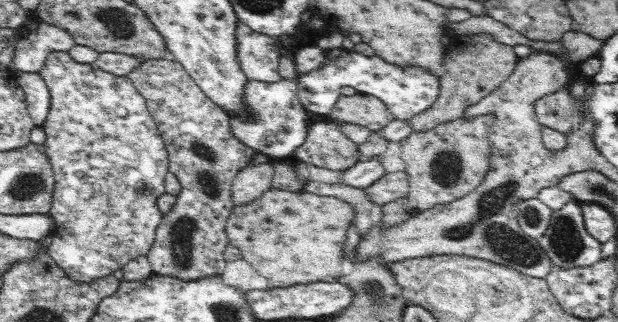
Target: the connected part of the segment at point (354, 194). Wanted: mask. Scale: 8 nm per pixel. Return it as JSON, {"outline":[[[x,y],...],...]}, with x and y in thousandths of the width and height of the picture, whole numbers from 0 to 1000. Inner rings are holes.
{"outline":[[[497,562],[485,581],[494,599],[519,609],[540,609],[570,640],[579,727],[587,727],[618,680],[618,637],[599,621],[589,587],[547,578],[544,571]]]}

